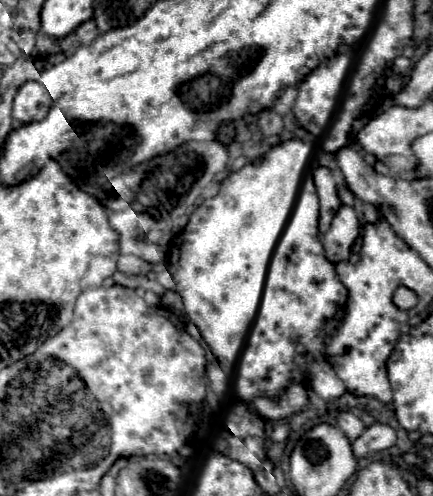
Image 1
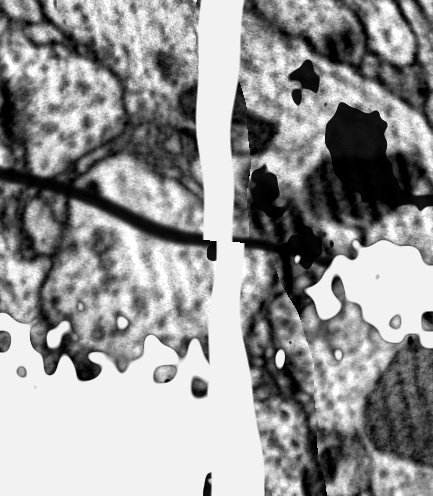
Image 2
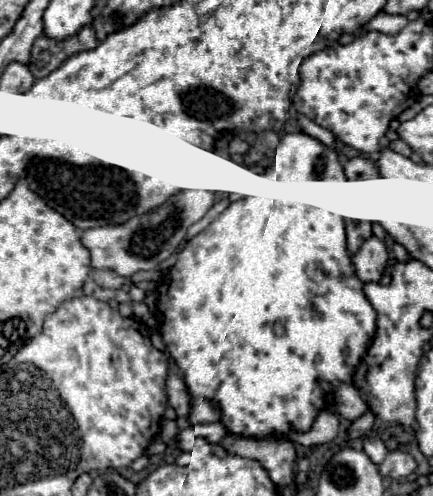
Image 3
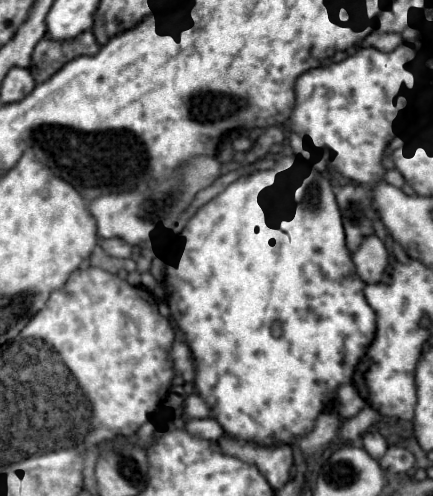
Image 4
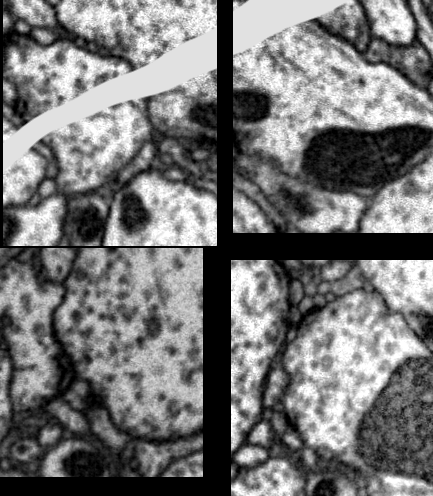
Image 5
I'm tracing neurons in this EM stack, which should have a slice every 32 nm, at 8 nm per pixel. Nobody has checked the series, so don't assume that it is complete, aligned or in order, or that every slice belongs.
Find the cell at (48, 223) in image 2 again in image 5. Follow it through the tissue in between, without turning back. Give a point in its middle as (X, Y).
(56, 255)

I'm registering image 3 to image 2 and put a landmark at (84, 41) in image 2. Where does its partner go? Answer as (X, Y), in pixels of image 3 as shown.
(345, 30)

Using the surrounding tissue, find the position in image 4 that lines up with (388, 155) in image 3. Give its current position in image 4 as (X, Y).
(380, 185)

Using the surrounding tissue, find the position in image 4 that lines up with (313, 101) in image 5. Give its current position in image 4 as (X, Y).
(146, 100)

